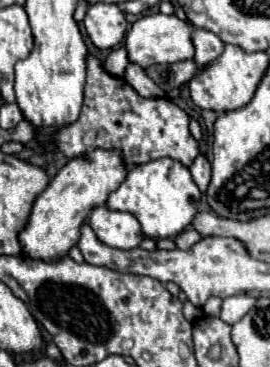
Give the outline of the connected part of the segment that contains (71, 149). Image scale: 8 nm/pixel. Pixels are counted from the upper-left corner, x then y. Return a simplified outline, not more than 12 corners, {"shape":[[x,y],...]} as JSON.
{"shape":[[87,58],[81,116],[61,130],[69,160],[119,150],[125,166],[199,144],[169,98],[141,98]]}

